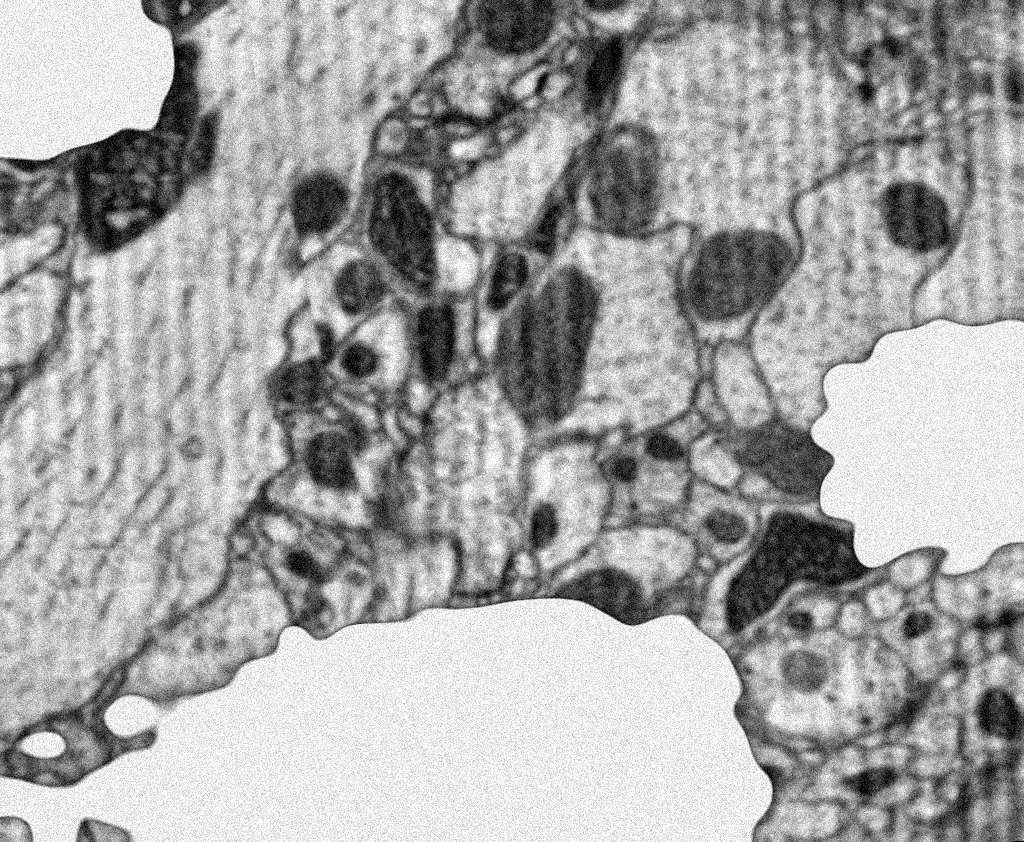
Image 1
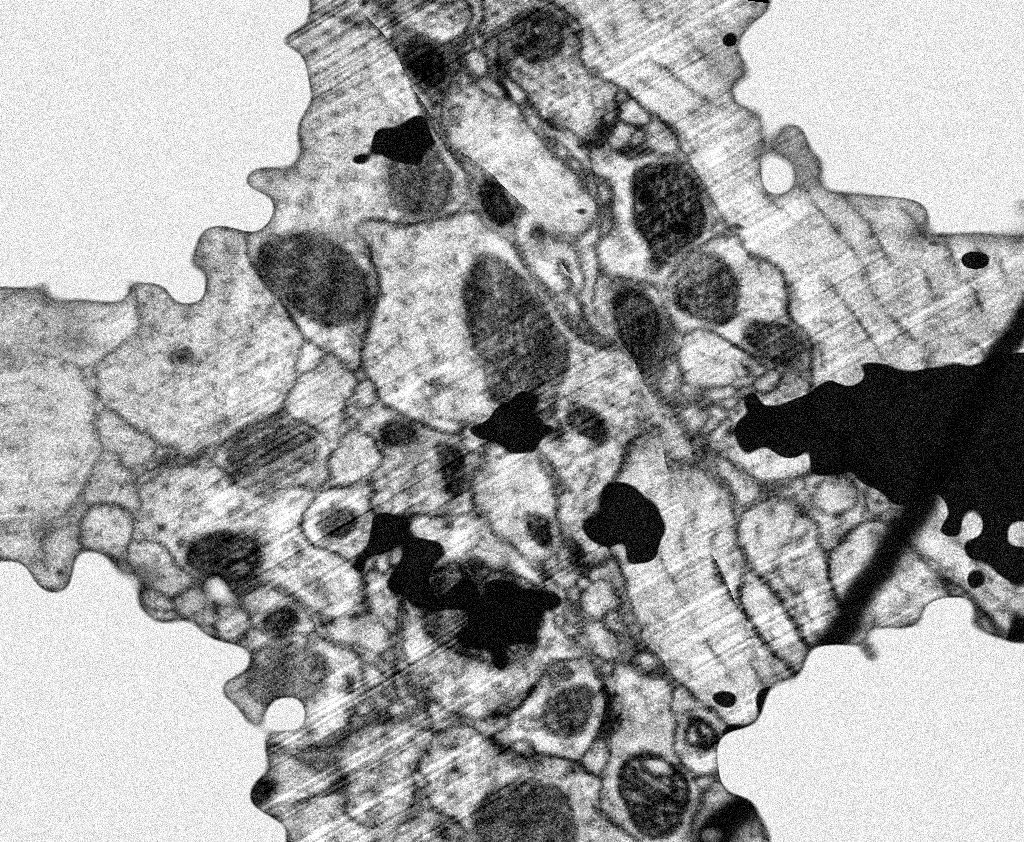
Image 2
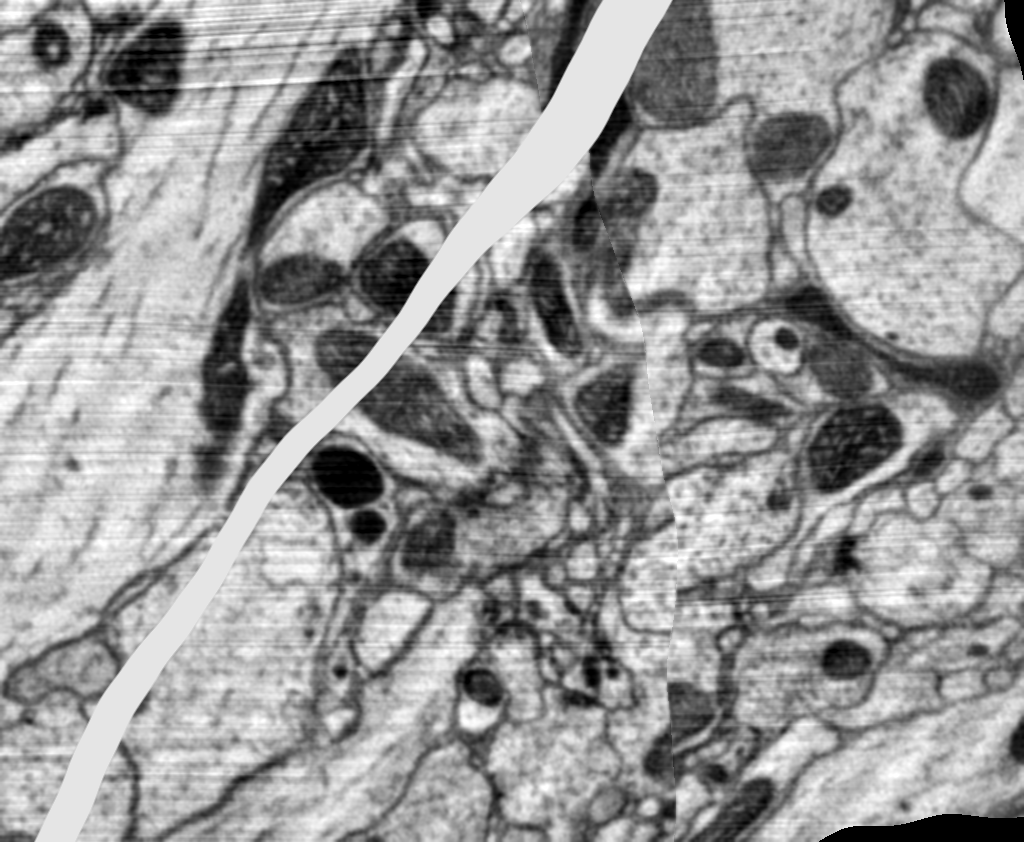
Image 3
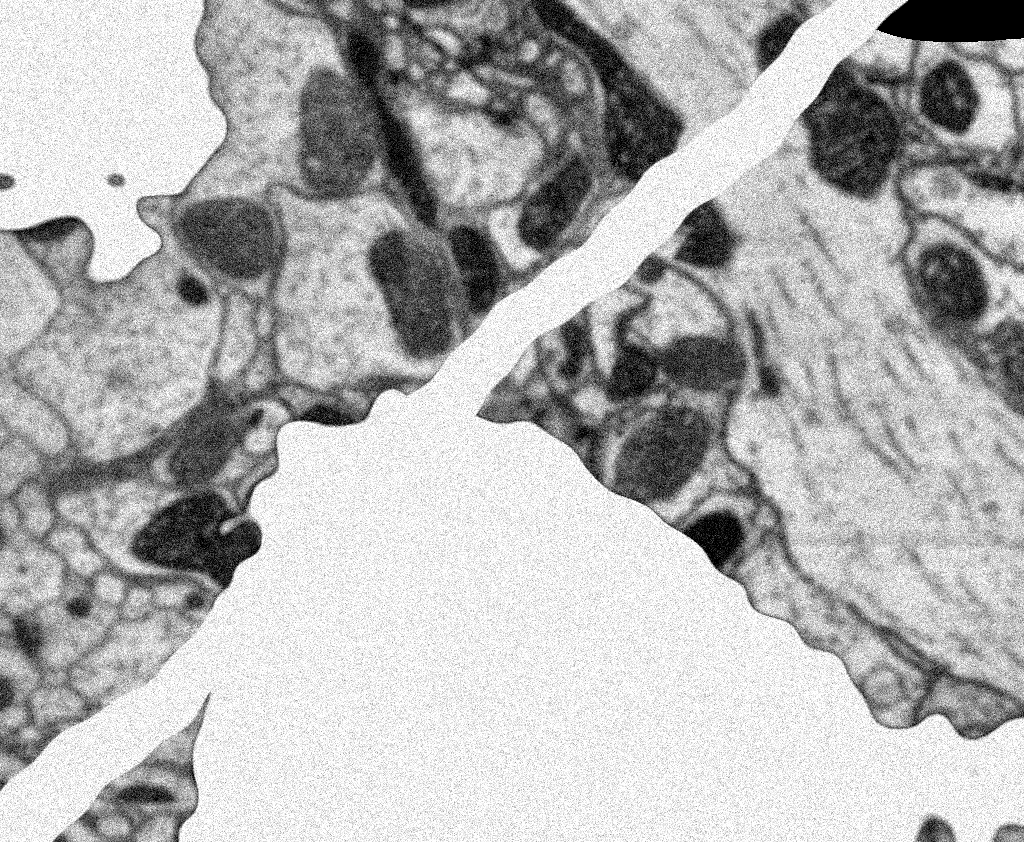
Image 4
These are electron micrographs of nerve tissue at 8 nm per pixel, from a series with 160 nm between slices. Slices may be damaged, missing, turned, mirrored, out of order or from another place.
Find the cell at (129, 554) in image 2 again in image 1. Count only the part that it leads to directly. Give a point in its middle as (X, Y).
(915, 563)

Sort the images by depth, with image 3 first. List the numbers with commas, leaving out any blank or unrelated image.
3, 4, 1, 2

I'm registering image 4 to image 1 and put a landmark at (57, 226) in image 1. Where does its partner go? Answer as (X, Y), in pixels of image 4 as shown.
(931, 183)

